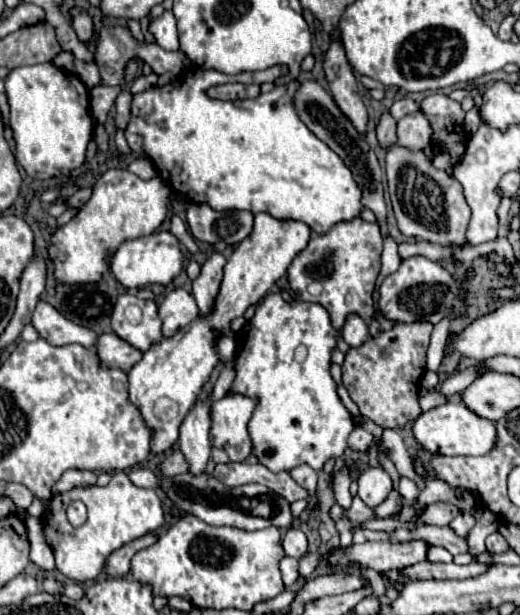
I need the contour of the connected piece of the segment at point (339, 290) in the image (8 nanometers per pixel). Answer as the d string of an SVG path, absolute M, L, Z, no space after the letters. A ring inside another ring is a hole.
M354 218L350 222L338 222L326 234L312 234L308 246L292 260L288 268L288 286L296 300L316 302L324 306L330 314L332 326L340 330L350 312L360 314L366 324L370 324L374 316L374 300L372 292L380 274L380 256L382 256L382 234L376 222L364 222L362 218ZM318 280L322 284L322 292L312 296L308 292L308 284Z

